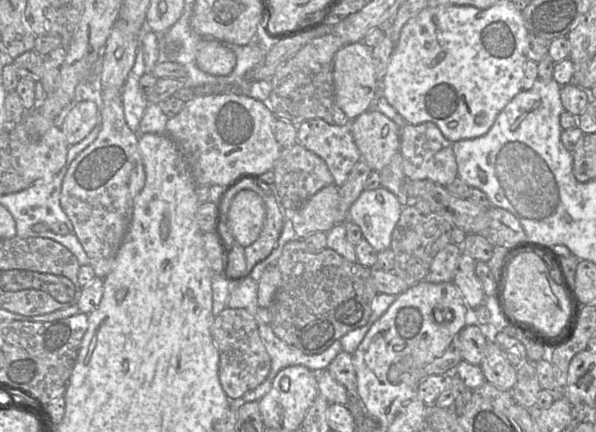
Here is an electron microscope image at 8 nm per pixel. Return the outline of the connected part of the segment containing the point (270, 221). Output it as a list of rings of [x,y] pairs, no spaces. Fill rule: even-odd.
[[[243,176],[234,184],[228,210],[233,198],[242,190],[256,192],[262,198],[266,209],[265,220],[258,238],[244,248],[246,272],[251,272],[253,267],[266,259],[275,248],[284,224],[284,208],[279,208],[269,185],[256,177]]]

